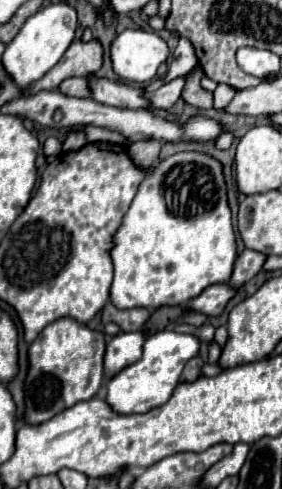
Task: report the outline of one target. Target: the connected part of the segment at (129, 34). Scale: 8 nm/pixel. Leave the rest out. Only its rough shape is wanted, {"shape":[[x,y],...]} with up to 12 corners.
{"shape":[[126,29],[110,43],[114,73],[146,83],[168,59],[166,41]]}

